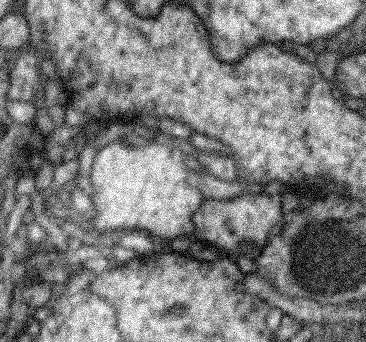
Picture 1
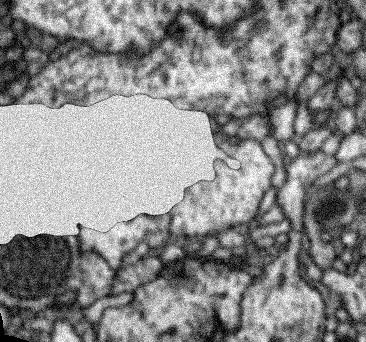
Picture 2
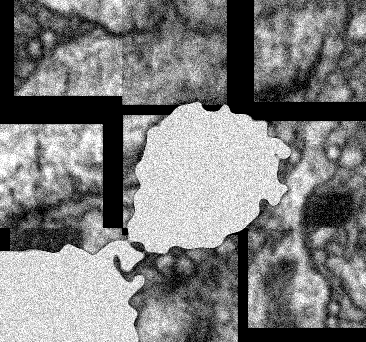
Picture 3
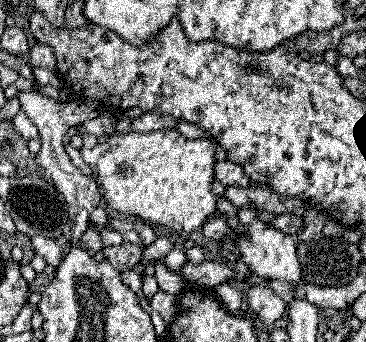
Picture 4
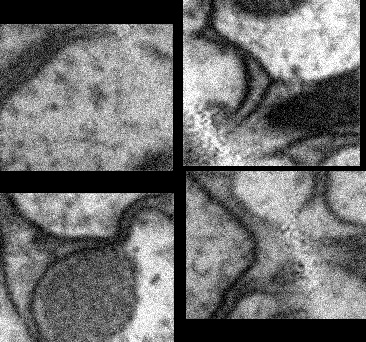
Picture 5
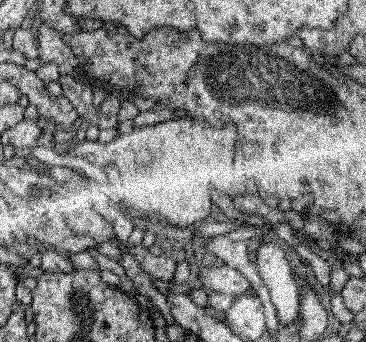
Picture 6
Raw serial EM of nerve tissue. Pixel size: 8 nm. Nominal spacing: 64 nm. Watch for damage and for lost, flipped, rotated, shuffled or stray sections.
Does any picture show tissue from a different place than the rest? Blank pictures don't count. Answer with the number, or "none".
5

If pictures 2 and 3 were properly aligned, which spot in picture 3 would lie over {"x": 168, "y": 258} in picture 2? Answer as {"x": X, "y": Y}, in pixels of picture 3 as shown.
{"x": 162, "y": 265}

